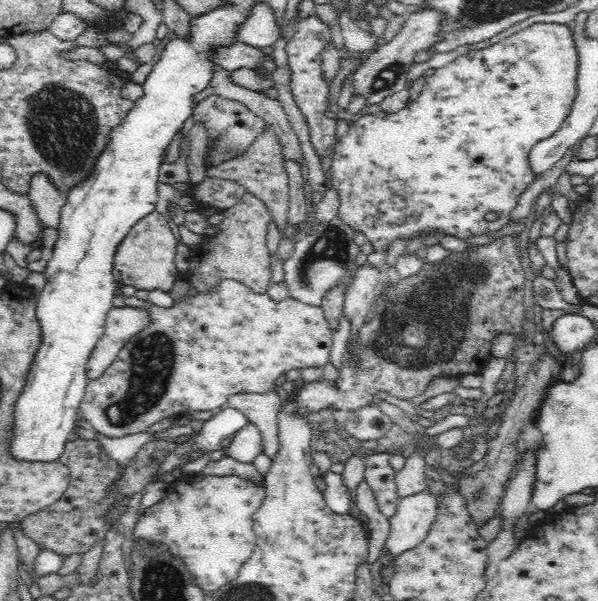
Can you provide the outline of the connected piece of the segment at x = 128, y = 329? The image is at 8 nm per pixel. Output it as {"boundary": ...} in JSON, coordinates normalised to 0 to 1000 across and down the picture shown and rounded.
{"boundary":[[[239,509],[182,511],[172,531],[172,556],[157,569],[140,609],[144,627],[162,629],[194,594],[194,586],[249,536],[253,524]]]}

